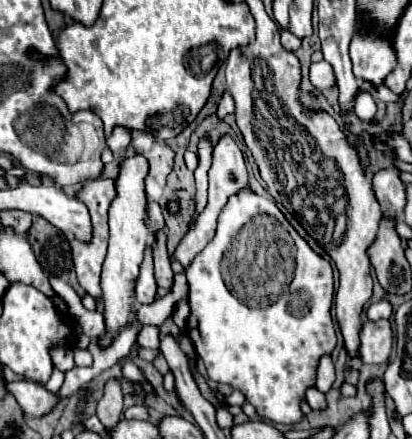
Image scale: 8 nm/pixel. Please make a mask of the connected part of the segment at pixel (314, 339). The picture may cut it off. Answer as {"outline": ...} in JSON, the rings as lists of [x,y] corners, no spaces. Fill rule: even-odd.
{"outline":[[[241,191],[231,195],[227,205],[223,207],[219,215],[219,225],[217,225],[217,235],[213,241],[207,243],[207,247],[193,259],[193,263],[185,269],[187,281],[189,281],[189,319],[187,319],[187,335],[195,345],[197,355],[203,359],[207,375],[217,381],[217,383],[229,383],[231,387],[239,389],[245,393],[247,401],[257,409],[257,413],[265,419],[271,419],[273,423],[297,423],[301,421],[303,413],[299,407],[299,401],[305,395],[305,389],[315,383],[315,373],[317,373],[317,361],[323,353],[331,353],[335,347],[335,327],[331,319],[331,303],[333,303],[333,271],[327,259],[317,255],[309,243],[295,231],[295,227],[285,219],[285,215],[279,211],[275,201],[265,199],[255,195],[253,191]]]}

